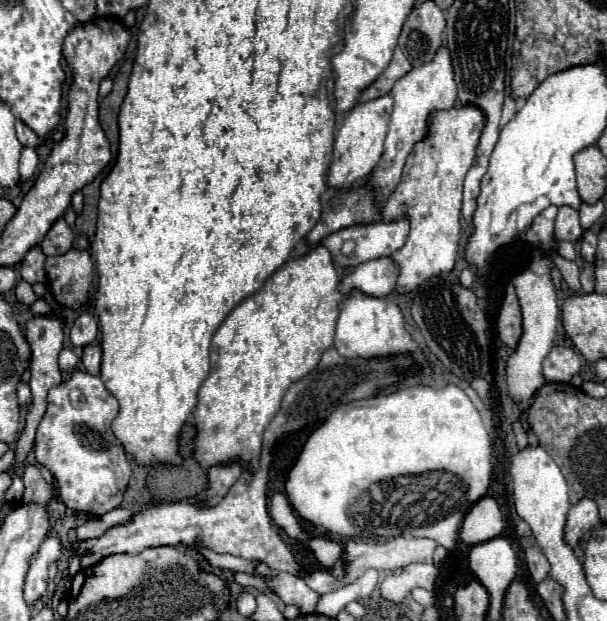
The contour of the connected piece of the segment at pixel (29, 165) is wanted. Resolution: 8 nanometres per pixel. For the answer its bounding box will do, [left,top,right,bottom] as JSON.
[19,147,39,179]

